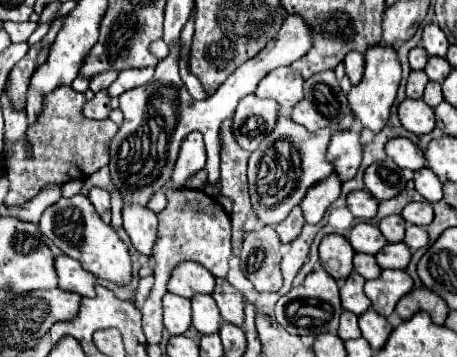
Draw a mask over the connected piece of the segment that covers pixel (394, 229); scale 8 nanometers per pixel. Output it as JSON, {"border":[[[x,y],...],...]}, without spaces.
{"border":[[[389,215],[381,219],[379,229],[389,243],[399,243],[405,237],[405,219],[401,215]]]}

